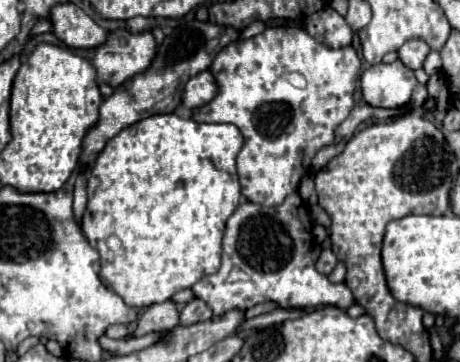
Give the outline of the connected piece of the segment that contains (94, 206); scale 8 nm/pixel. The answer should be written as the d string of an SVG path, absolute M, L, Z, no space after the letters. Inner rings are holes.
M156 114L156 116L148 116L128 128L124 128L120 134L116 134L112 140L106 142L102 154L96 160L96 172L94 166L90 168L90 176L88 176L88 206L82 218L82 230L88 238L88 242L98 250L100 254L100 280L104 282L104 286L108 286L110 290L114 290L128 306L136 306L136 308L146 308L150 304L156 302L166 302L172 298L172 294L190 288L192 284L196 284L202 276L214 274L220 268L220 256L222 256L222 234L224 234L224 226L226 220L232 216L232 212L236 210L238 202L240 202L240 184L238 184L238 172L236 172L236 156L242 150L244 140L242 134L236 126L232 124L200 124L194 120L184 120L176 114ZM110 236L116 236L120 240L118 250L110 250L106 240Z

